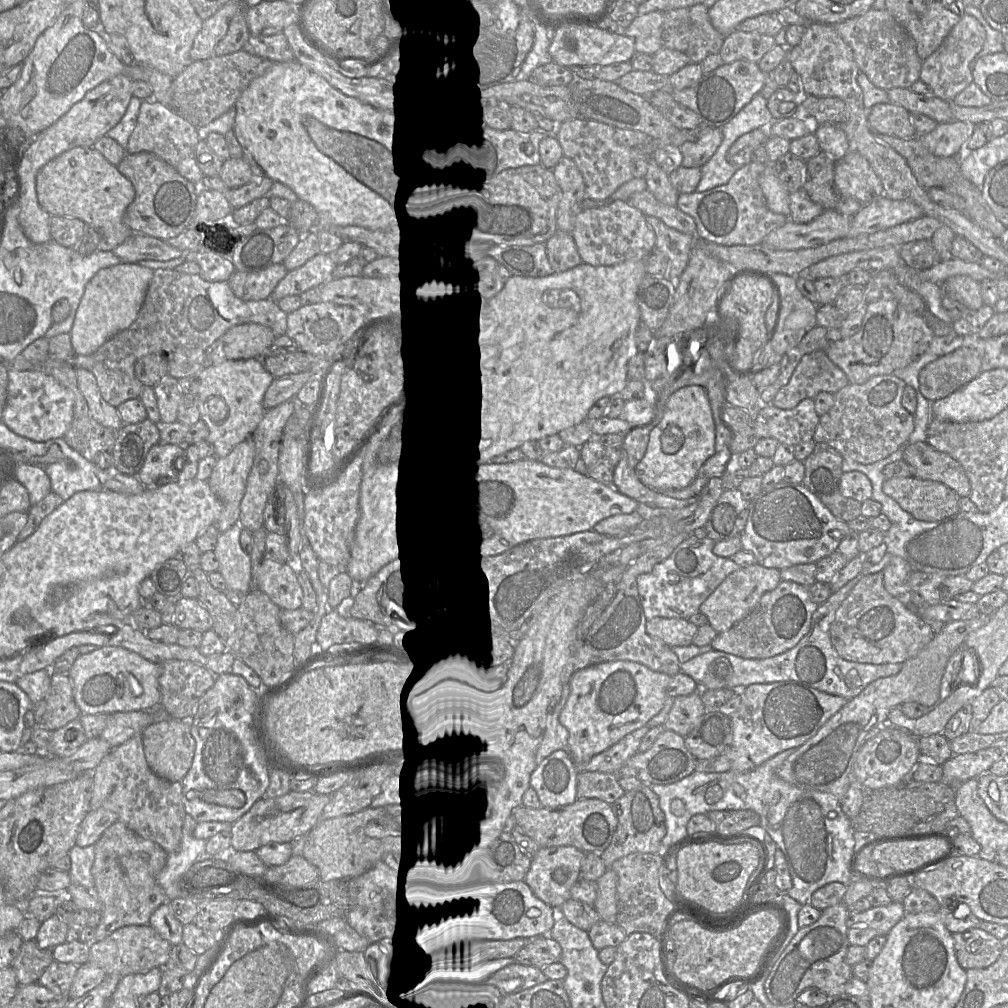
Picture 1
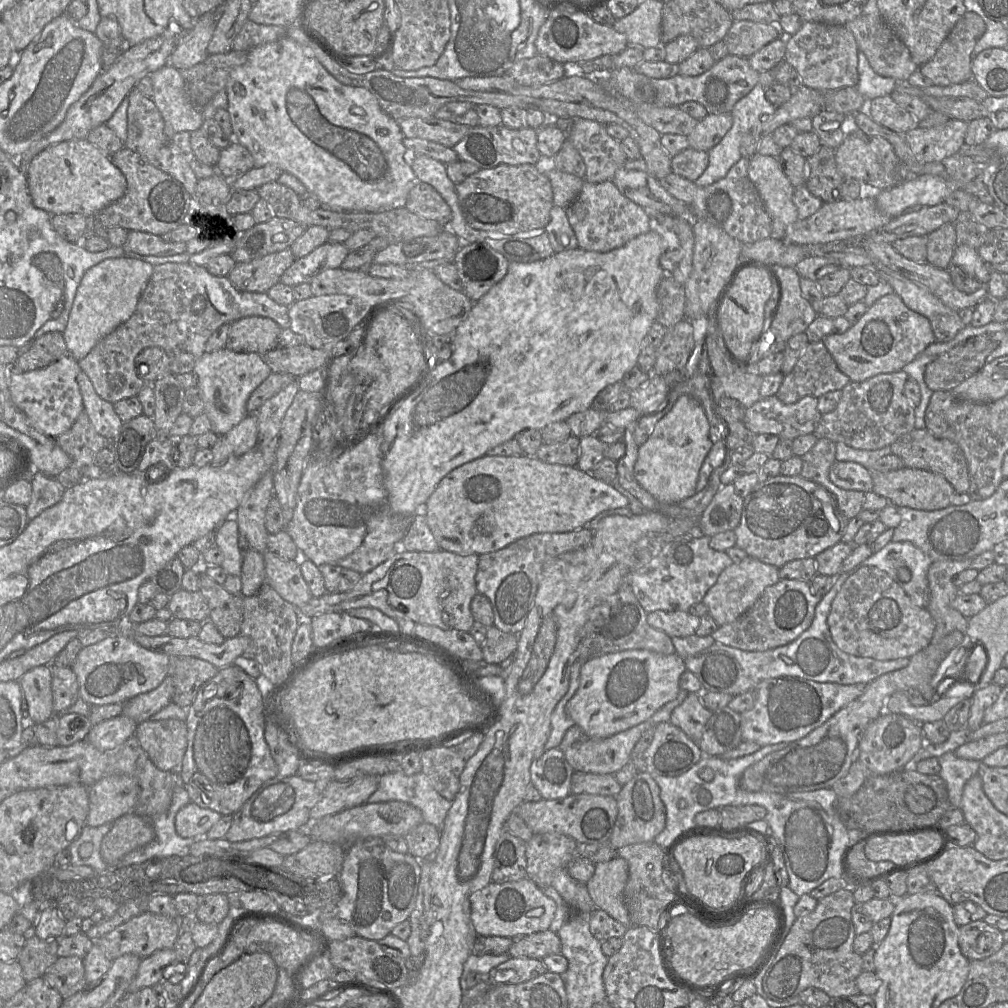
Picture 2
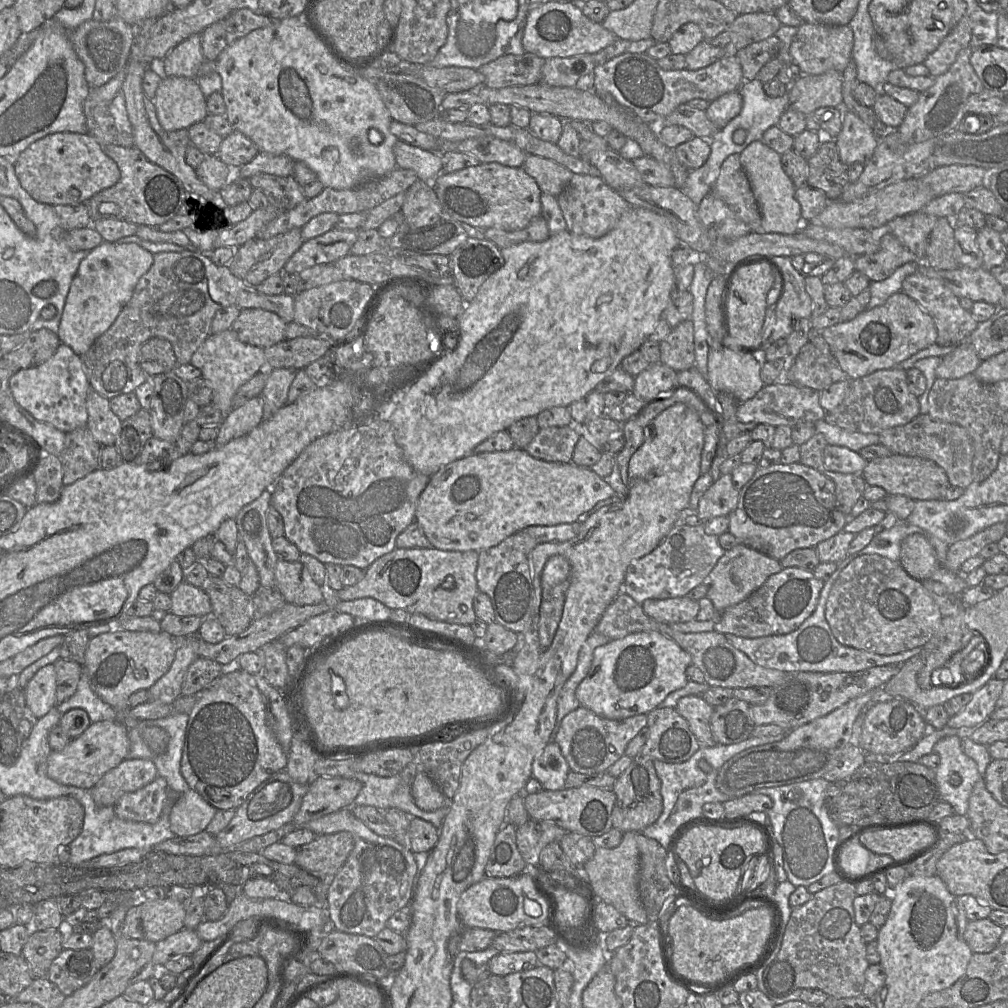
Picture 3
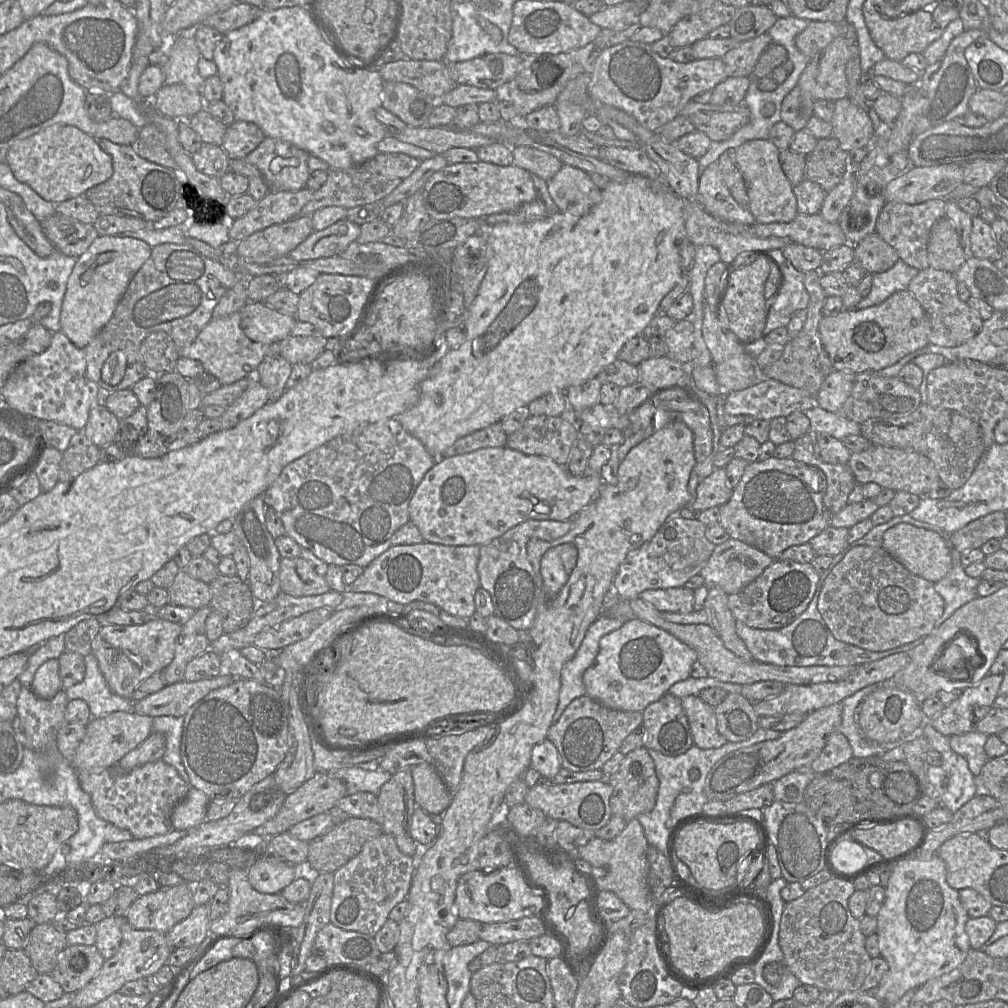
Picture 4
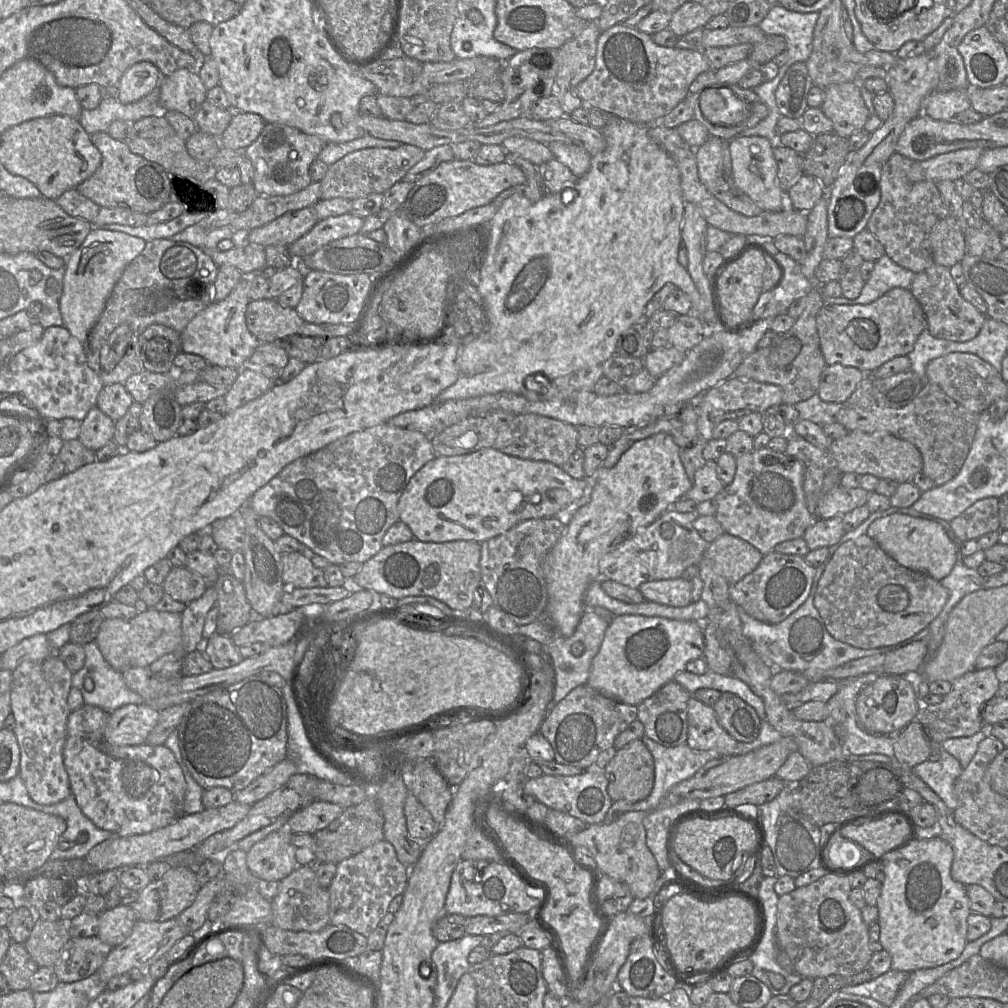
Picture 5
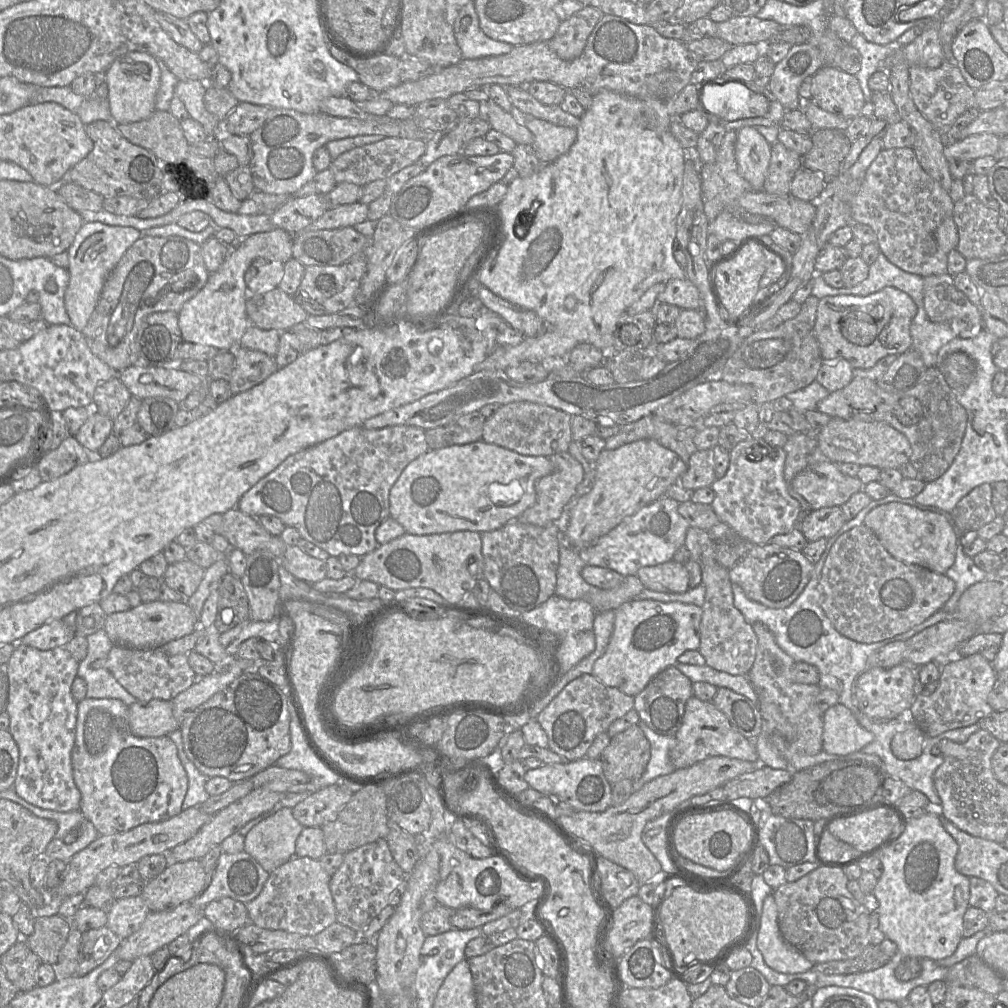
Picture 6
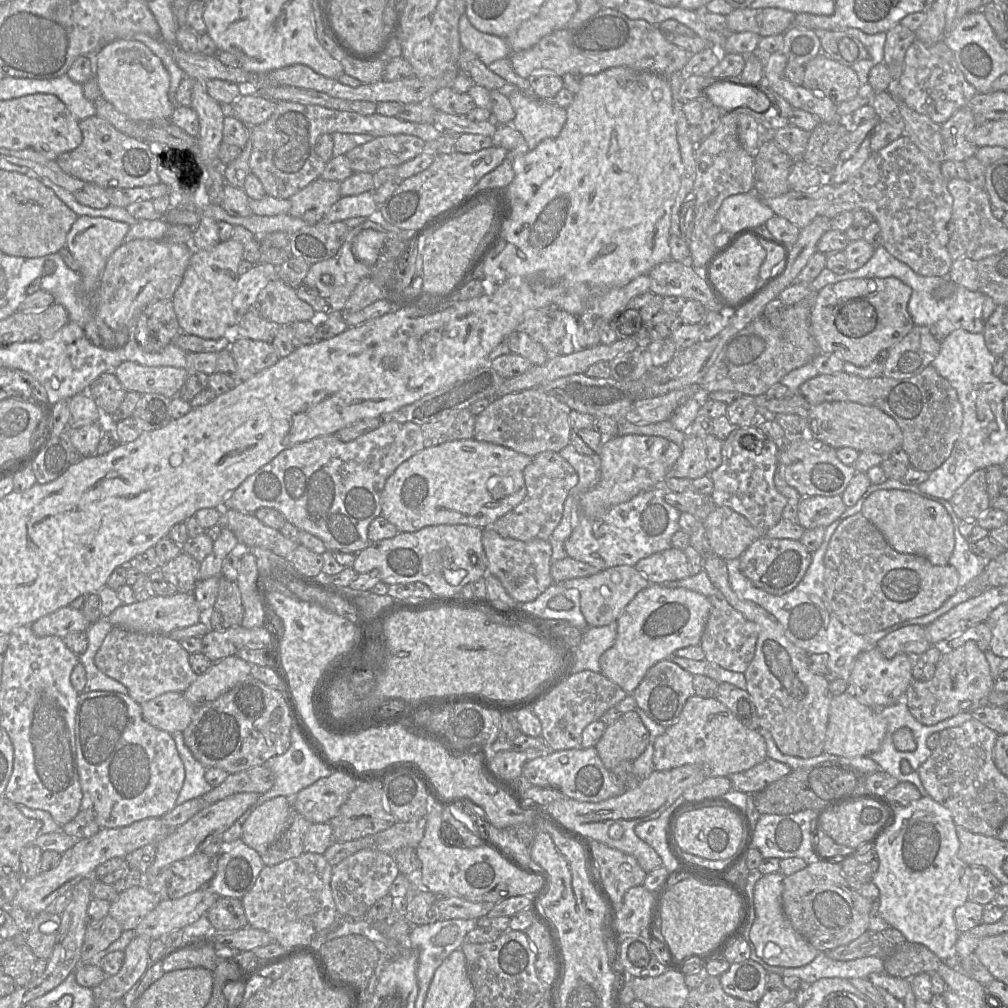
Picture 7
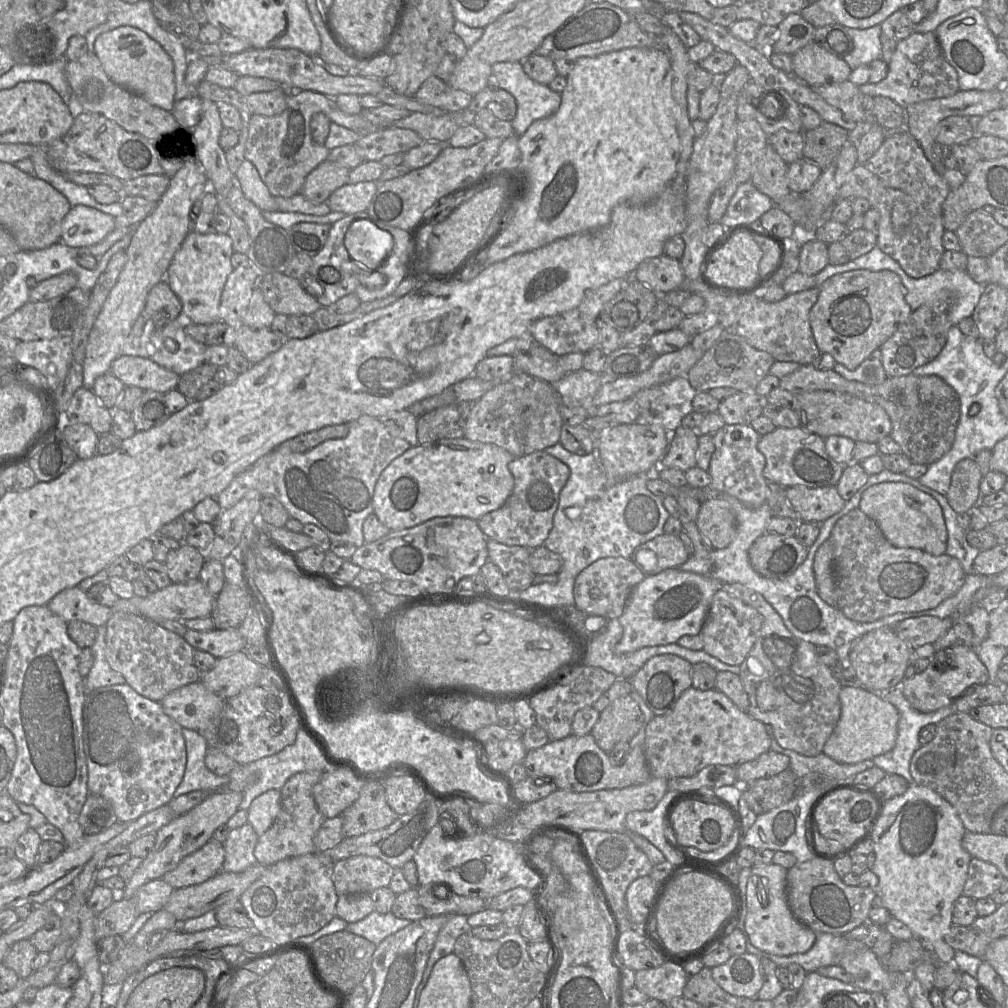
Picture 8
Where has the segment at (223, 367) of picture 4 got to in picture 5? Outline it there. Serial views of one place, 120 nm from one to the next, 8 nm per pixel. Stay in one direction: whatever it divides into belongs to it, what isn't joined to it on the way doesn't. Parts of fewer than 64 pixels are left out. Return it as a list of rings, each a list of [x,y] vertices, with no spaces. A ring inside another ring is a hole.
[[[242,273],[241,280],[225,299],[211,303],[187,324],[180,333],[182,351],[201,356],[212,366],[245,368],[246,362],[261,344],[248,330],[245,317],[253,275]]]

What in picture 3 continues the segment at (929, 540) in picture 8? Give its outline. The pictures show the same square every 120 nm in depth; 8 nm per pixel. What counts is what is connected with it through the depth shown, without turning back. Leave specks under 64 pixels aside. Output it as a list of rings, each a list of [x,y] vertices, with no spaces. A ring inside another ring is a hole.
[[[913,533],[901,542],[900,564],[918,581],[927,580],[933,575],[939,563],[927,535]]]

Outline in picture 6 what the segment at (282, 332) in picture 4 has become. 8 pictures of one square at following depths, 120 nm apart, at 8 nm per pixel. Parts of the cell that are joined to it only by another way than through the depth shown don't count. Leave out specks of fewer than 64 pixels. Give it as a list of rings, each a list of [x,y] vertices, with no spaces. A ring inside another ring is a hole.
[[[279,287],[268,292],[248,296],[246,313],[249,325],[263,330],[275,329],[280,332],[305,322],[309,314]]]

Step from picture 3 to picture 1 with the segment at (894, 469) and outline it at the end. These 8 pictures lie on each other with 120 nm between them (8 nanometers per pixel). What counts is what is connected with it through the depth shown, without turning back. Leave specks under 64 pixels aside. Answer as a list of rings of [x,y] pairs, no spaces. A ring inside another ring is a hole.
[[[916,476],[897,477],[886,479],[882,489],[905,511],[921,521],[940,521],[960,511],[960,496],[939,482]]]

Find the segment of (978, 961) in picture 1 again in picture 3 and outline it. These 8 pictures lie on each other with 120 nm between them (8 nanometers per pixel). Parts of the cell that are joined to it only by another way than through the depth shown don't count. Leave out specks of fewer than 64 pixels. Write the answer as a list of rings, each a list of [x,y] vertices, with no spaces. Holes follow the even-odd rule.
[[[985,918],[968,921],[963,936],[972,953],[986,954],[999,945],[1002,931],[1001,926]]]

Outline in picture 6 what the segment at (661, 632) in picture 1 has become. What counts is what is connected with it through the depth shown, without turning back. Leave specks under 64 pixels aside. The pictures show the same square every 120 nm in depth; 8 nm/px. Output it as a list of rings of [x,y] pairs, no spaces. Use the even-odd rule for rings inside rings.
[[[674,559],[655,566],[642,567],[637,576],[645,588],[656,592],[684,593],[690,589],[686,566]]]

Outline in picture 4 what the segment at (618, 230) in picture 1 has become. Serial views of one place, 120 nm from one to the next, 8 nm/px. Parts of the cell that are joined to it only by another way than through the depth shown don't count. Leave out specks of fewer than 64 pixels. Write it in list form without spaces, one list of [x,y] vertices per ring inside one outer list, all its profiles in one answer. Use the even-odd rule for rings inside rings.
[[[563,164],[557,174],[546,182],[551,198],[559,211],[564,214],[581,218],[601,201],[602,190],[595,185],[590,175],[582,169]]]

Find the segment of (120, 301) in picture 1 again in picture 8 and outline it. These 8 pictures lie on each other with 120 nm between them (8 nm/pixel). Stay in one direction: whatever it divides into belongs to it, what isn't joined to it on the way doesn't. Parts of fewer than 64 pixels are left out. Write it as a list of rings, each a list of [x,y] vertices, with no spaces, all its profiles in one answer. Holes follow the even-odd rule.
[[[72,206],[62,221],[60,243],[70,247],[91,246],[115,228],[115,217],[89,206]]]

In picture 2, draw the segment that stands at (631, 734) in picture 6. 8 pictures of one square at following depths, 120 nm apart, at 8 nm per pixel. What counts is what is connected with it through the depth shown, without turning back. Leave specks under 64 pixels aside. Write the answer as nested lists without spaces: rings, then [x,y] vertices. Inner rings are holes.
[[[637,772],[635,776],[622,786],[620,793],[615,797],[618,814],[615,820],[609,844],[615,850],[644,842],[654,842],[666,825],[666,809],[660,798],[660,788],[654,778],[645,772]]]

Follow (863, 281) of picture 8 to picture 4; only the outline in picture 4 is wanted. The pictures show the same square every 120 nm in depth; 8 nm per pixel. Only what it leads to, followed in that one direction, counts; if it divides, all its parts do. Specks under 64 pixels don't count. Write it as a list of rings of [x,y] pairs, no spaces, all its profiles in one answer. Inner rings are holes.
[[[903,290],[875,306],[844,309],[834,316],[823,316],[818,329],[823,348],[834,368],[859,374],[882,370],[926,347],[930,343],[931,324],[920,303],[910,292]]]

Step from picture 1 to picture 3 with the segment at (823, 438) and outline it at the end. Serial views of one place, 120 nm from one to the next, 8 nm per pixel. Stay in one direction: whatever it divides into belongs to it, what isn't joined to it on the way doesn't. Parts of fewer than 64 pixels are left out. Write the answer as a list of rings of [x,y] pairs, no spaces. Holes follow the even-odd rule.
[[[892,368],[851,379],[842,403],[828,411],[825,420],[847,431],[878,435],[885,429],[907,424],[919,414],[919,398],[908,388],[906,370]]]

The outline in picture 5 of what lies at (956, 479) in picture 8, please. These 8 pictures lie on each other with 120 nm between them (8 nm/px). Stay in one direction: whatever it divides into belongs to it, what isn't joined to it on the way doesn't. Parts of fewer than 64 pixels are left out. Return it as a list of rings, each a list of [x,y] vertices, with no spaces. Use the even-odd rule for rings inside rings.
[[[996,497],[980,499],[954,518],[950,525],[956,538],[964,543],[977,540],[990,532],[999,532],[998,502]]]

